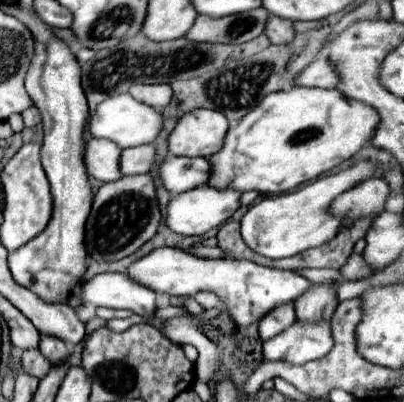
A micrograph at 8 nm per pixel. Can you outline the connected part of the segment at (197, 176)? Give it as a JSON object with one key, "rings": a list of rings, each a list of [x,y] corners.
{"rings":[[[166,157],[160,165],[160,179],[164,189],[170,195],[184,193],[198,185],[204,185],[208,179],[210,163],[204,157]]]}

